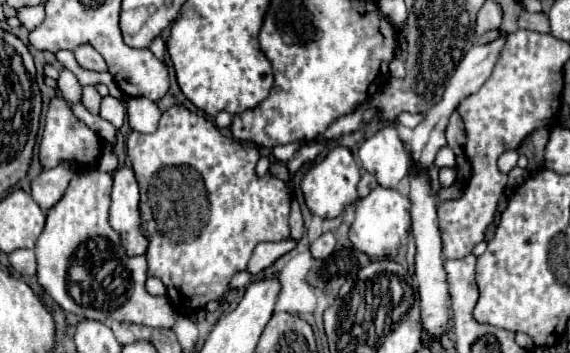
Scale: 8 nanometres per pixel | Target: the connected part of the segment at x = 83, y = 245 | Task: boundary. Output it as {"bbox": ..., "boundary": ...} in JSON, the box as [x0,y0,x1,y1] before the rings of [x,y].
{"bbox":[34,169,178,327],"boundary":[[[80,169],[72,177],[64,197],[48,211],[46,227],[34,247],[38,259],[38,283],[64,311],[74,313],[82,319],[114,319],[120,323],[140,323],[148,327],[174,327],[178,311],[172,307],[172,303],[168,303],[168,297],[154,297],[144,289],[146,259],[142,255],[128,255],[124,249],[122,235],[114,231],[108,223],[110,191],[112,175],[100,169]]]}

